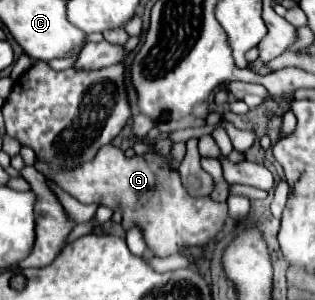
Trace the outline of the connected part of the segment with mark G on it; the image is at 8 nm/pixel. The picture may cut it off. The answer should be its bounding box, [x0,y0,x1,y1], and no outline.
[35,142,227,258]

